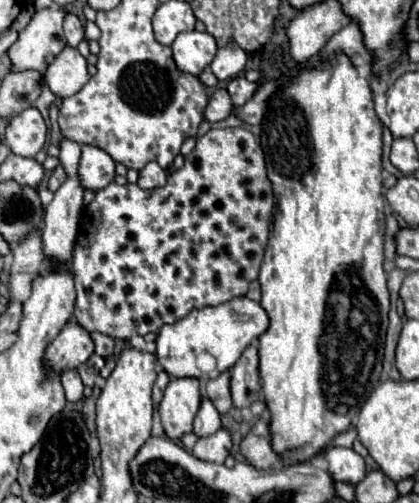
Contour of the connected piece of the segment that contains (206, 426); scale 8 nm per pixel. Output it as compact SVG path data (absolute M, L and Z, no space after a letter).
M204 397L202 405L198 409L198 415L194 419L194 433L198 437L206 437L206 435L212 435L218 429L220 429L220 413L212 405L212 401L208 397Z

